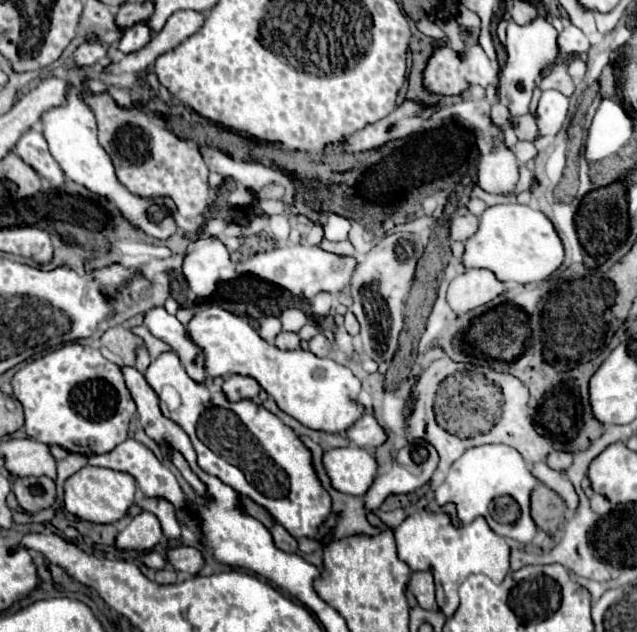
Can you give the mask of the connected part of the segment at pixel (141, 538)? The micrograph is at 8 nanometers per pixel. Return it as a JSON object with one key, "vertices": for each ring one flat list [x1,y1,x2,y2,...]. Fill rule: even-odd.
{"vertices":[[143,511,137,517,133,517,131,523,117,535,117,547,149,551,159,543,161,535,163,531,159,519,153,513]]}

